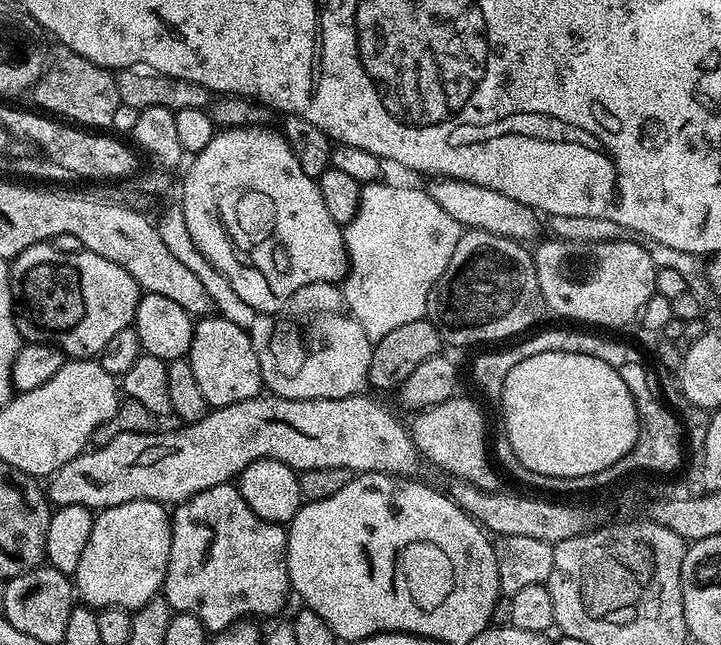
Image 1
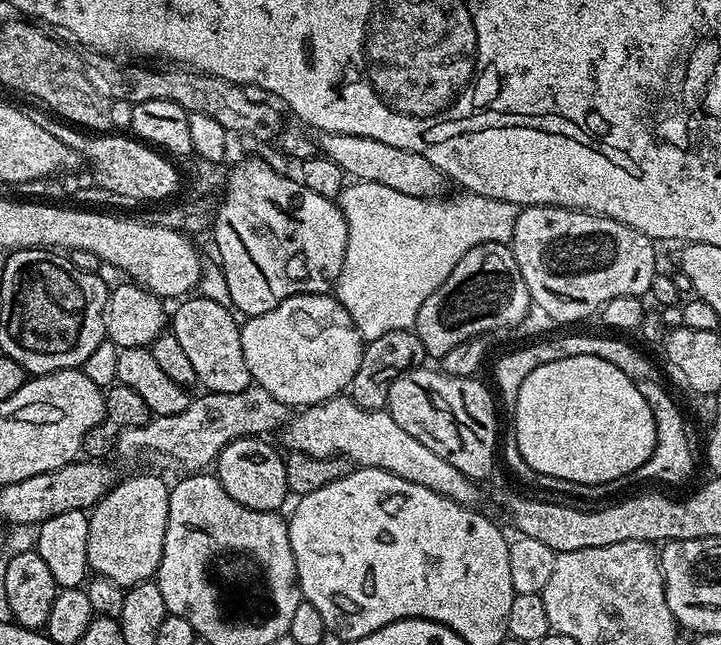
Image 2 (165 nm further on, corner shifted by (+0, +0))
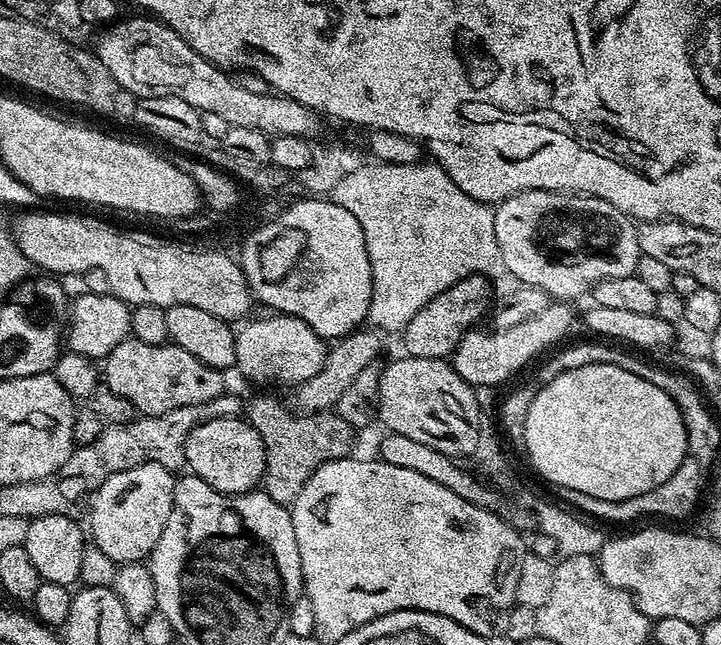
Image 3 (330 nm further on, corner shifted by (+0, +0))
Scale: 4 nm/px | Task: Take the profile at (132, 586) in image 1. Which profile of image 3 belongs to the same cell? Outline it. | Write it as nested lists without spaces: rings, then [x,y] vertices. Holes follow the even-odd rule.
[[[143,464],[130,470],[122,470],[92,493],[91,539],[116,565],[135,564],[151,557],[162,530],[166,530],[166,518],[172,509],[172,491],[176,485],[173,473],[160,464]]]

